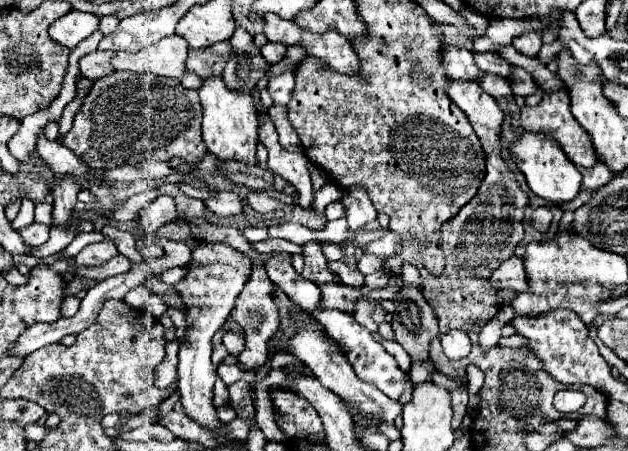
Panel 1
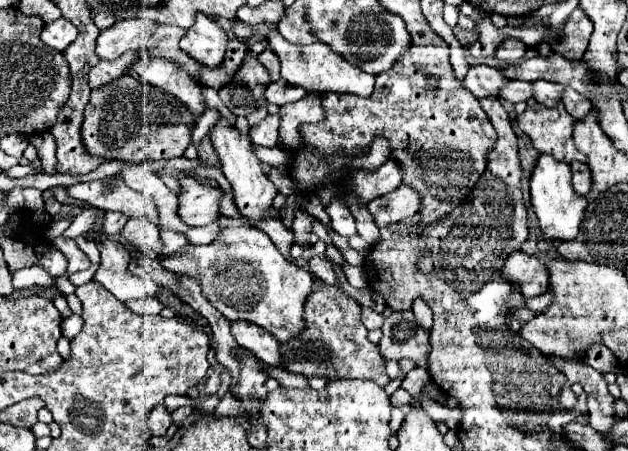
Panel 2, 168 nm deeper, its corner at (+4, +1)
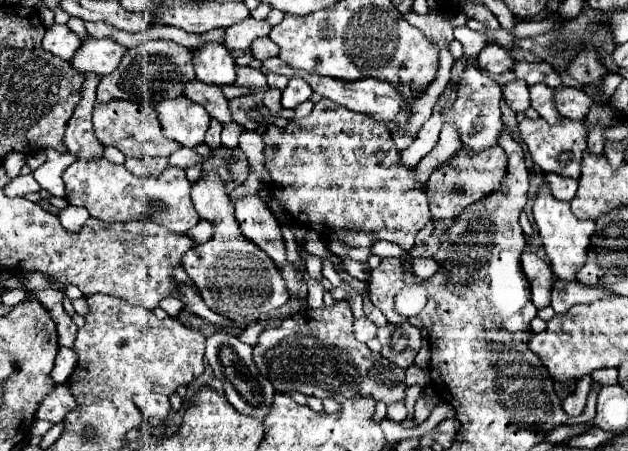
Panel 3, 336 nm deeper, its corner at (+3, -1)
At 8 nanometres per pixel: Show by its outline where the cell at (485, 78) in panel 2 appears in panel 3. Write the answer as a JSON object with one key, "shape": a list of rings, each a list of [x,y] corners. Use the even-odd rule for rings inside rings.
{"shape":[[[514,81],[502,87],[504,99],[508,107],[516,113],[524,113],[530,107],[530,97],[528,97],[528,85],[524,81]]]}

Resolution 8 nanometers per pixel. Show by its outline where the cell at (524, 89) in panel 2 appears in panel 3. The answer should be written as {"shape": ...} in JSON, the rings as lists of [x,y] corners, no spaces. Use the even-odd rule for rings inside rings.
{"shape":[[[538,83],[538,85],[532,85],[530,87],[530,101],[532,101],[532,107],[540,113],[542,119],[546,119],[550,125],[554,125],[562,115],[556,111],[556,105],[554,105],[554,89],[544,85],[544,83]]]}

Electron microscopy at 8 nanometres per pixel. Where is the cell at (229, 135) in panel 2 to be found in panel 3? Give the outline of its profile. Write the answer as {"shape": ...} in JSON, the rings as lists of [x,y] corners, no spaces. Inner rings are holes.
{"shape":[[[248,195],[238,199],[234,207],[234,217],[240,225],[242,237],[258,245],[274,261],[276,269],[282,269],[286,263],[286,241],[266,203],[258,195]]]}

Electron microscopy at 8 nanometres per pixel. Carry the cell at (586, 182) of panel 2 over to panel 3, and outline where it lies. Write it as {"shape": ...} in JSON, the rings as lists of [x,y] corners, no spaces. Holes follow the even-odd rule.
{"shape":[[[546,173],[544,175],[550,193],[558,199],[558,201],[572,201],[576,189],[578,189],[578,181],[576,179],[566,179],[566,177],[558,177],[556,173]]]}

